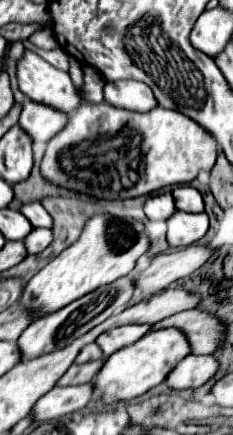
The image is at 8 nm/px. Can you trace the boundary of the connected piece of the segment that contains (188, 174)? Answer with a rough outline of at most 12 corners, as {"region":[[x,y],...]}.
{"region":[[83,101],[47,181],[131,199],[211,171],[187,115]]}

